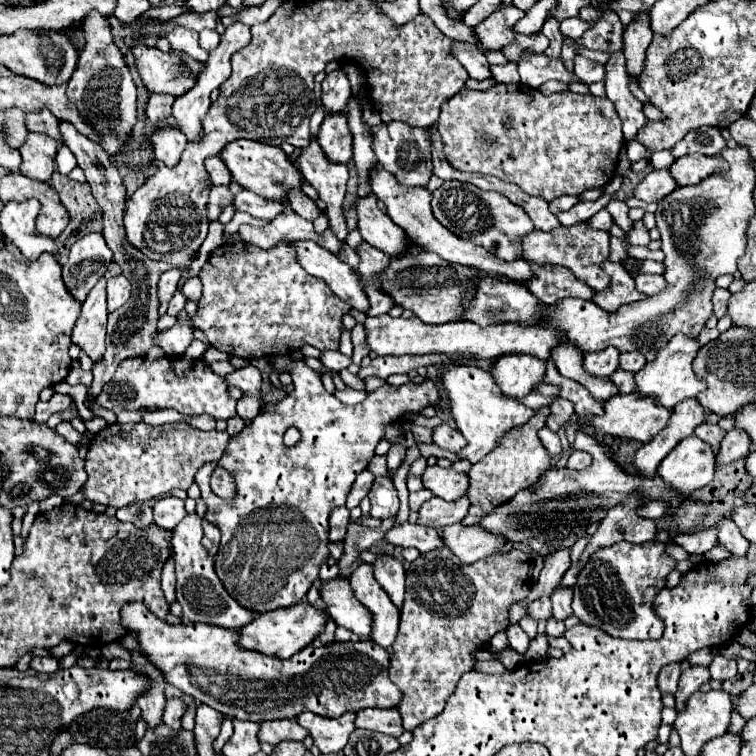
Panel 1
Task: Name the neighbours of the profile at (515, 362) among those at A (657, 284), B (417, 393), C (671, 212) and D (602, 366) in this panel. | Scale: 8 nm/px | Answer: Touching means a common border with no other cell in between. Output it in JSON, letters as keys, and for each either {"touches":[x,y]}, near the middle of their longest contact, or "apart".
{"A":"apart","B":"apart","C":{"touches":[523,353]},"D":"apart"}

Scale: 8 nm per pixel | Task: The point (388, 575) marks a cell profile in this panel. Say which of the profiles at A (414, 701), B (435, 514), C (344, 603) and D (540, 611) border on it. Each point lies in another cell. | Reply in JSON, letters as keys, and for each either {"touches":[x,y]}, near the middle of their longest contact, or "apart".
{"A":{"touches":[405,588]},"B":"apart","C":"apart","D":"apart"}

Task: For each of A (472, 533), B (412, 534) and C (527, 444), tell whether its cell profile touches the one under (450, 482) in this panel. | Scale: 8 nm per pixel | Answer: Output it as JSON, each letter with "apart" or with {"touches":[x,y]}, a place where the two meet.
{"A":"apart","B":"apart","C":{"touches":[469,483]}}

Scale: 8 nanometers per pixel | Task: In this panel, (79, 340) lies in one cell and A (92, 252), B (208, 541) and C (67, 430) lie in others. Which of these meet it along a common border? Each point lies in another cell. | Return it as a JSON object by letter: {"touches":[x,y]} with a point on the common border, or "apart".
{"A":{"touches":[92,288]},"B":"apart","C":"apart"}

